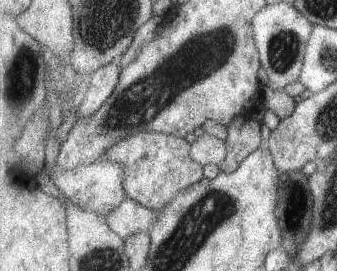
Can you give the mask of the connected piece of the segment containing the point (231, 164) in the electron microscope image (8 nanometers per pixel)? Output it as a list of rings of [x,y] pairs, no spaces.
[[[245,115],[233,119],[231,125],[228,126],[227,157],[220,165],[223,172],[237,171],[247,157],[259,149],[263,142],[263,139],[261,140],[261,124],[262,122]]]

